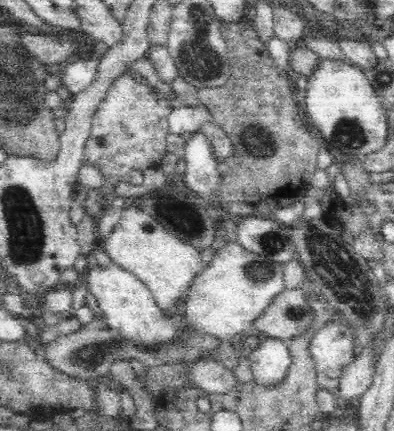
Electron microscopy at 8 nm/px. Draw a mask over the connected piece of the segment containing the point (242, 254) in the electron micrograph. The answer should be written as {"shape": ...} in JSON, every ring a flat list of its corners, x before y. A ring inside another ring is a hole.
{"shape":[[228,242,214,252,212,260,196,275,187,291,187,316,204,331,225,339,242,331,276,295,288,289,284,262,250,252,237,242]]}

